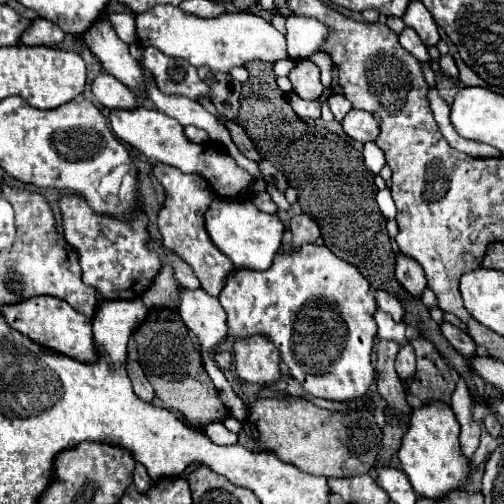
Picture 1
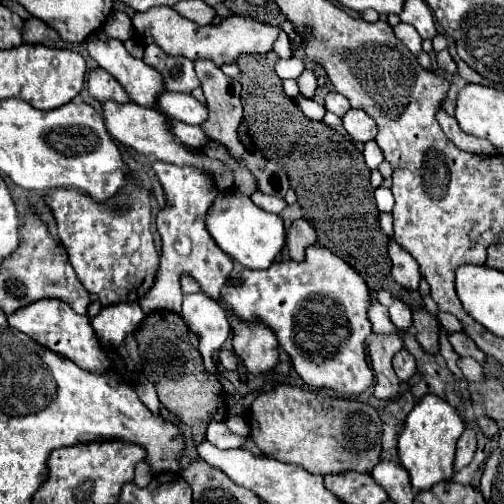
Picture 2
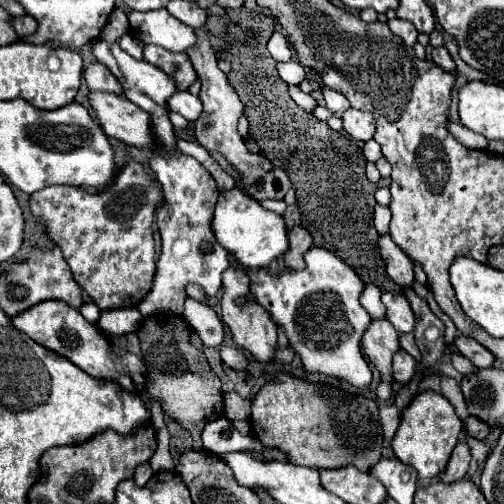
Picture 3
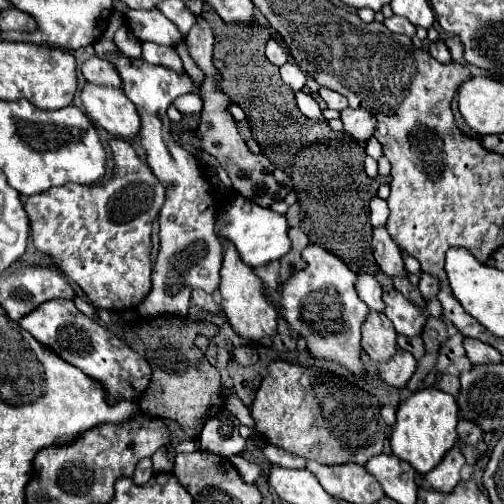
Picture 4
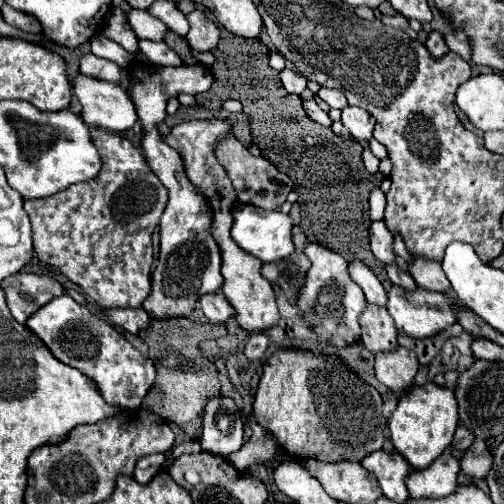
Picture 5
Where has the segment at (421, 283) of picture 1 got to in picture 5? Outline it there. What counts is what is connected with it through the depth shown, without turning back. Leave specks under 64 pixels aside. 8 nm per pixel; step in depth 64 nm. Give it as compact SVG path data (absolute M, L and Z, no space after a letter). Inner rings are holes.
M374 222L370 226L370 242L372 242L372 254L376 260L380 260L384 266L396 264L394 236L388 232L384 222Z

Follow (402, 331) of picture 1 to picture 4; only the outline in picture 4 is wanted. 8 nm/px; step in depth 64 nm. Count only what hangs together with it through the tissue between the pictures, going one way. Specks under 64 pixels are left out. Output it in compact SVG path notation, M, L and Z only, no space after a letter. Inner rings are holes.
M358 274L358 296L360 300L374 312L384 312L384 302L382 302L382 288L380 284L368 276L368 274Z

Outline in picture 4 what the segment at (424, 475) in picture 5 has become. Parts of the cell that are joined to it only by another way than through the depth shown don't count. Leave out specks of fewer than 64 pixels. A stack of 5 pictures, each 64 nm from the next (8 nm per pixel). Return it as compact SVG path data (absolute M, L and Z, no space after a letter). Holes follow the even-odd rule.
M454 446L448 456L444 456L444 460L440 462L438 468L434 468L432 474L424 476L430 488L436 488L440 492L450 492L458 480L460 480L460 470L466 464L466 458L462 456L462 450L458 446Z

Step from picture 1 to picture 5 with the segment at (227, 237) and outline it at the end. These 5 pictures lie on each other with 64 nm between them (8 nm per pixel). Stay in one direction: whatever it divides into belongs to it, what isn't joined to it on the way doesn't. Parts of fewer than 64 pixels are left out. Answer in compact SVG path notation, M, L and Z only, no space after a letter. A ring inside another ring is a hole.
M236 204L232 210L232 230L230 236L234 238L234 242L250 256L258 258L260 262L278 262L284 256L290 256L294 252L294 244L292 244L292 218L288 214L282 214L278 210L260 210L252 204Z

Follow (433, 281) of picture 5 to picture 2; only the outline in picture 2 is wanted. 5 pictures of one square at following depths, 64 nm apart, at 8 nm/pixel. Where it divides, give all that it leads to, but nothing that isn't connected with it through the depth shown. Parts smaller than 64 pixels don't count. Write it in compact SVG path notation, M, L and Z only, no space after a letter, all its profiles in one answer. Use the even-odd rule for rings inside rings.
M438 310L438 319L447 334L463 330L461 322L452 314Z

